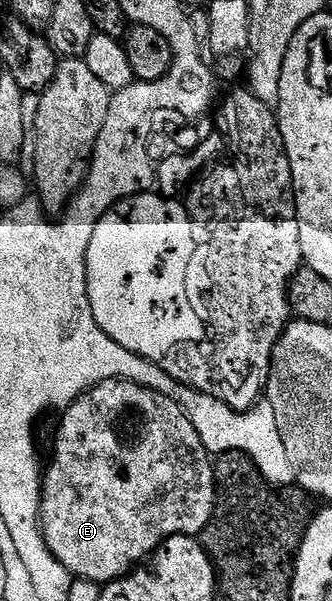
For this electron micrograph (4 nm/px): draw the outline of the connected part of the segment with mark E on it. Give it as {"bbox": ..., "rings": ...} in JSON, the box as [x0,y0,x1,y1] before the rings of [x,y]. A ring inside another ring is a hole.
{"bbox":[41,378,217,584],"rings":[[[112,378],[100,382],[94,390],[88,390],[60,415],[61,423],[57,426],[57,439],[53,442],[53,459],[47,462],[43,470],[41,483],[41,531],[47,540],[47,546],[59,564],[67,568],[67,572],[74,579],[83,582],[108,584],[117,576],[128,574],[130,562],[137,561],[141,554],[145,554],[150,547],[157,544],[158,539],[166,534],[176,533],[179,530],[195,531],[198,527],[207,525],[211,520],[214,508],[217,507],[217,481],[213,471],[214,459],[210,451],[205,449],[199,432],[195,432],[195,424],[185,414],[185,409],[167,396],[155,392],[146,386],[134,382],[125,382],[121,378]]]}

